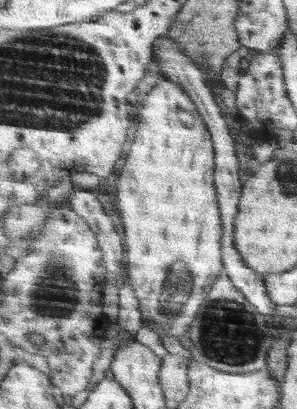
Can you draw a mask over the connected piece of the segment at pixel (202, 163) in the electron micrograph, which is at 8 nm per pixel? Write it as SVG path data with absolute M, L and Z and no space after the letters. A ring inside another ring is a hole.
M163 79L156 87L146 96L145 108L139 110L141 124L136 126L135 133L132 137L132 145L127 153L126 160L123 168L120 170L120 183L119 194L115 196L119 203L121 210L119 216L121 220L125 220L124 230L126 234L126 246L128 247L127 264L128 268L131 268L130 280L131 284L135 288L135 294L141 303L141 312L143 314L143 324L145 326L151 326L155 330L159 331L163 340L168 336L180 337L189 332L191 334L191 328L197 320L199 312L203 306L203 303L207 300L209 294L212 292L214 285L219 280L221 272L225 270L223 266L224 258L221 248L223 248L223 215L221 212L220 197L217 196L216 176L216 144L213 140L213 133L208 127L208 122L204 119L201 114L198 104L193 100L193 97L188 93L185 87L177 84L171 79Z

